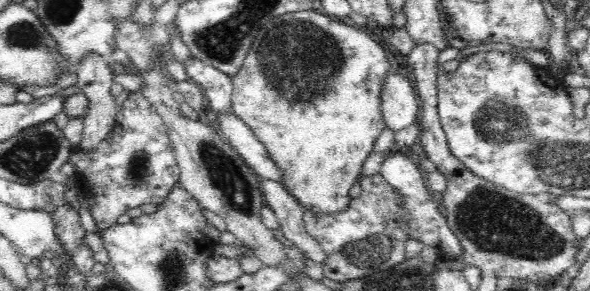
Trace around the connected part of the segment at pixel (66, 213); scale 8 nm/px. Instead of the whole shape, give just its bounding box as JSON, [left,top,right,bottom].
[51,203,86,256]

